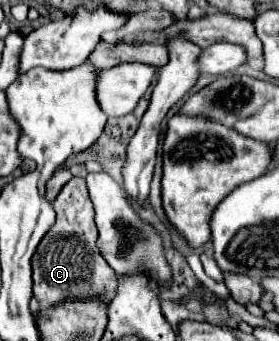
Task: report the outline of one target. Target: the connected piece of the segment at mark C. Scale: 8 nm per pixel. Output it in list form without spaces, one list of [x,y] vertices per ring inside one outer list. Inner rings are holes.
[[[72,177],[62,187],[60,195],[56,197],[56,201],[52,205],[56,209],[56,223],[44,235],[44,239],[40,241],[40,245],[36,249],[36,255],[32,257],[34,289],[36,289],[36,299],[40,303],[40,307],[46,309],[46,307],[52,307],[52,305],[56,305],[58,301],[64,301],[64,299],[96,297],[96,295],[102,295],[106,301],[110,301],[112,295],[116,293],[116,273],[108,267],[108,263],[104,261],[104,257],[100,255],[100,251],[96,247],[98,231],[96,231],[96,223],[94,223],[94,215],[92,215],[92,201],[88,199],[88,189],[84,187],[84,179]]]

